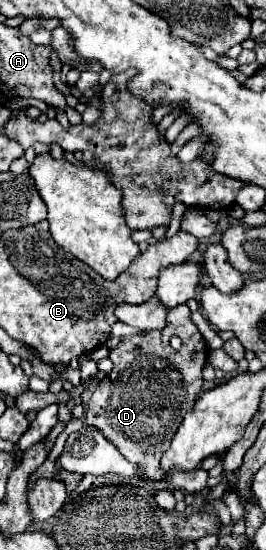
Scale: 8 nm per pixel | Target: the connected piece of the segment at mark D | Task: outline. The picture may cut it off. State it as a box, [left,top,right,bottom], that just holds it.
[86,303,208,481]

